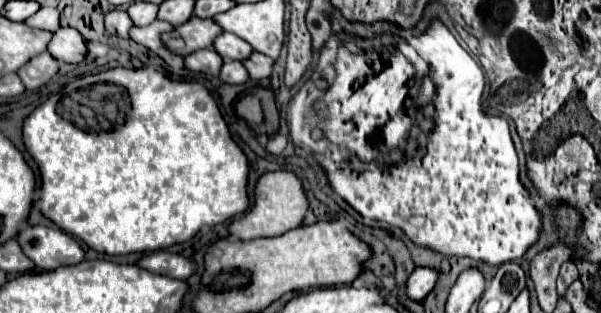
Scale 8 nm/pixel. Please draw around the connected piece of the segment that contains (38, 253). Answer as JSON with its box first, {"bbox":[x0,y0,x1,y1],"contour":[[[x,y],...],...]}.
{"bbox":[17,226,85,270],"contour":[[[25,226],[21,228],[17,242],[41,270],[57,270],[61,266],[73,266],[85,260],[85,250],[81,244],[63,230]]]}

